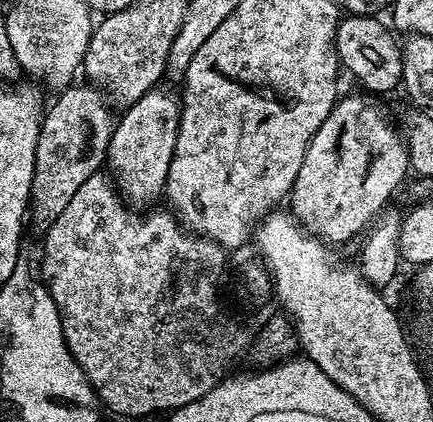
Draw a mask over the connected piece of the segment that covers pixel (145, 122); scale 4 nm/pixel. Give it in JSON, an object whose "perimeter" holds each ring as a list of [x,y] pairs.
{"perimeter":[[[159,86],[152,89],[148,94],[144,94],[144,98],[129,105],[123,111],[126,112],[123,116],[117,117],[106,151],[106,164],[122,199],[127,205],[138,210],[157,205],[154,203],[157,202],[158,196],[160,200],[165,193],[168,166],[176,150],[182,105],[175,93],[173,96],[172,93],[165,92],[164,88]]]}

